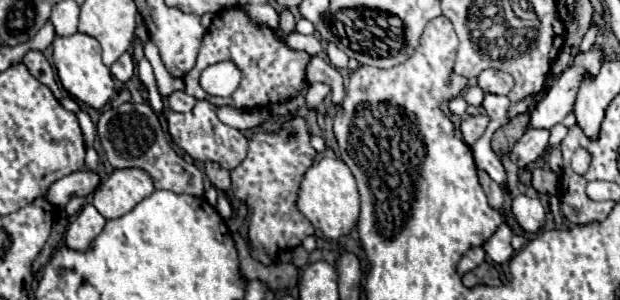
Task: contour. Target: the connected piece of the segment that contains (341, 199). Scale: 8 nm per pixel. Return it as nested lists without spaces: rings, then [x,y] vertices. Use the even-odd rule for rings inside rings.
[[[323,158],[315,162],[303,176],[297,192],[297,208],[299,212],[323,232],[325,238],[337,240],[351,232],[359,218],[359,194],[355,186],[355,178],[347,164],[339,158]]]

